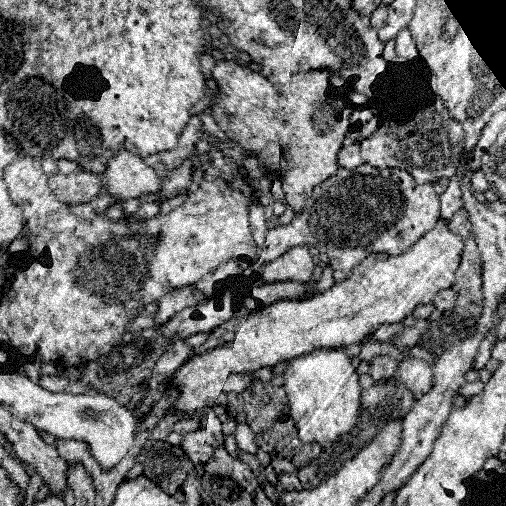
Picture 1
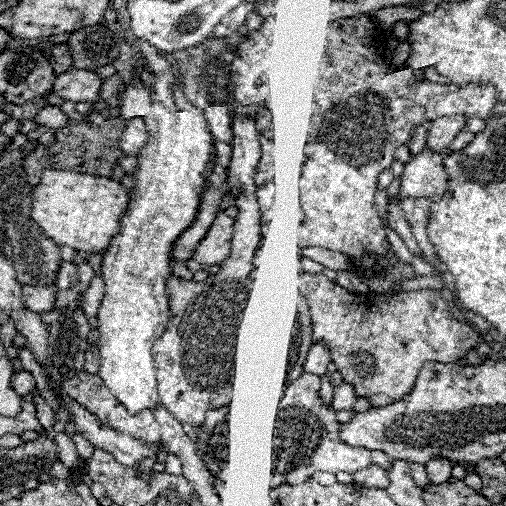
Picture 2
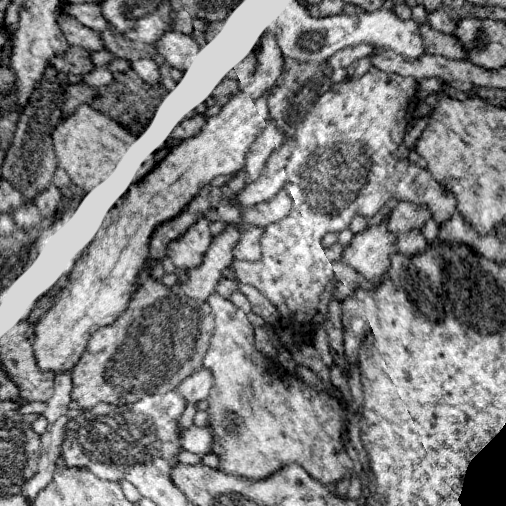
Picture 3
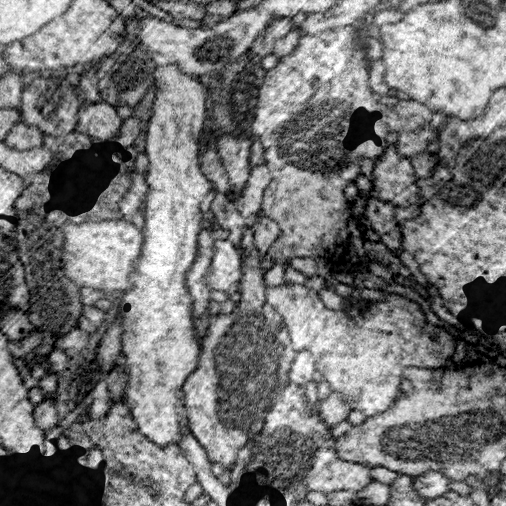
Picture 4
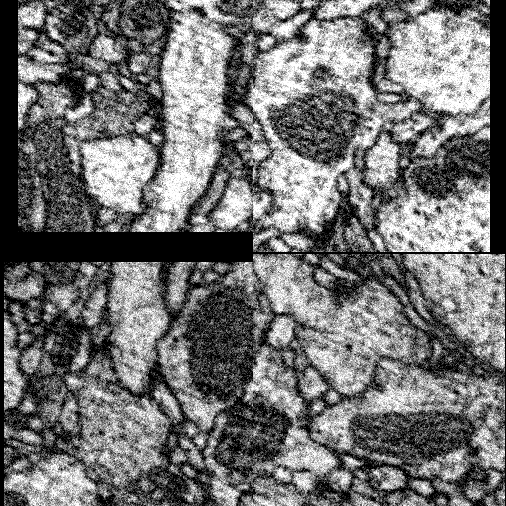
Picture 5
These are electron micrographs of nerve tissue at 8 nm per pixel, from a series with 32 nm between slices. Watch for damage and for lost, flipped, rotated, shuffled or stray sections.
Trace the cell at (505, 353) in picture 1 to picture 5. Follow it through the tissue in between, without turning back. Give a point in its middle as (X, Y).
(31, 358)

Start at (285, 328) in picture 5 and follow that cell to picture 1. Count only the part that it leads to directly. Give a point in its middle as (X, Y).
(350, 156)

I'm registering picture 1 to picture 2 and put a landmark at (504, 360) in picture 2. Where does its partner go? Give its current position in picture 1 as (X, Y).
(223, 33)

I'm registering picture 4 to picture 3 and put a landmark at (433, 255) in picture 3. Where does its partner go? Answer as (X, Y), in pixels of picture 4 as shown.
(447, 161)

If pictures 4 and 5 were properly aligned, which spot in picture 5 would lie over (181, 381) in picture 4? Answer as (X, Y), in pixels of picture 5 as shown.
(154, 341)

